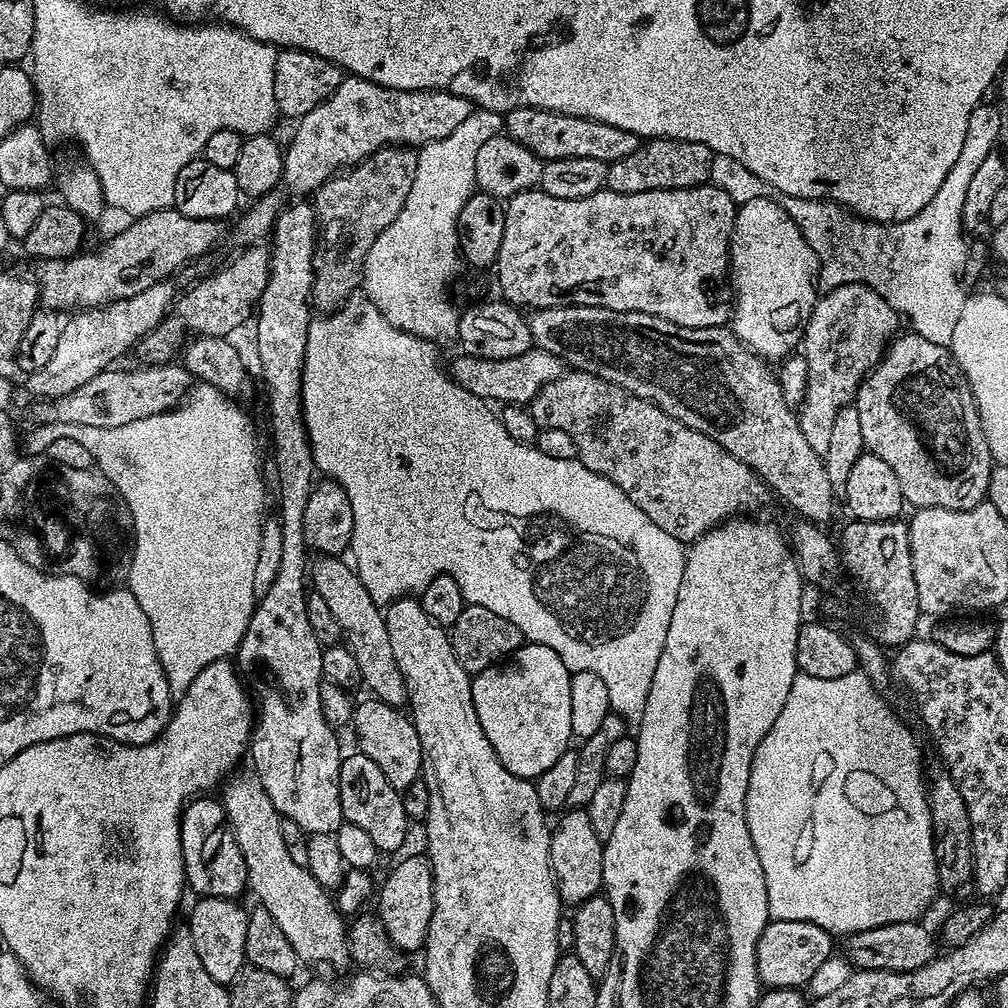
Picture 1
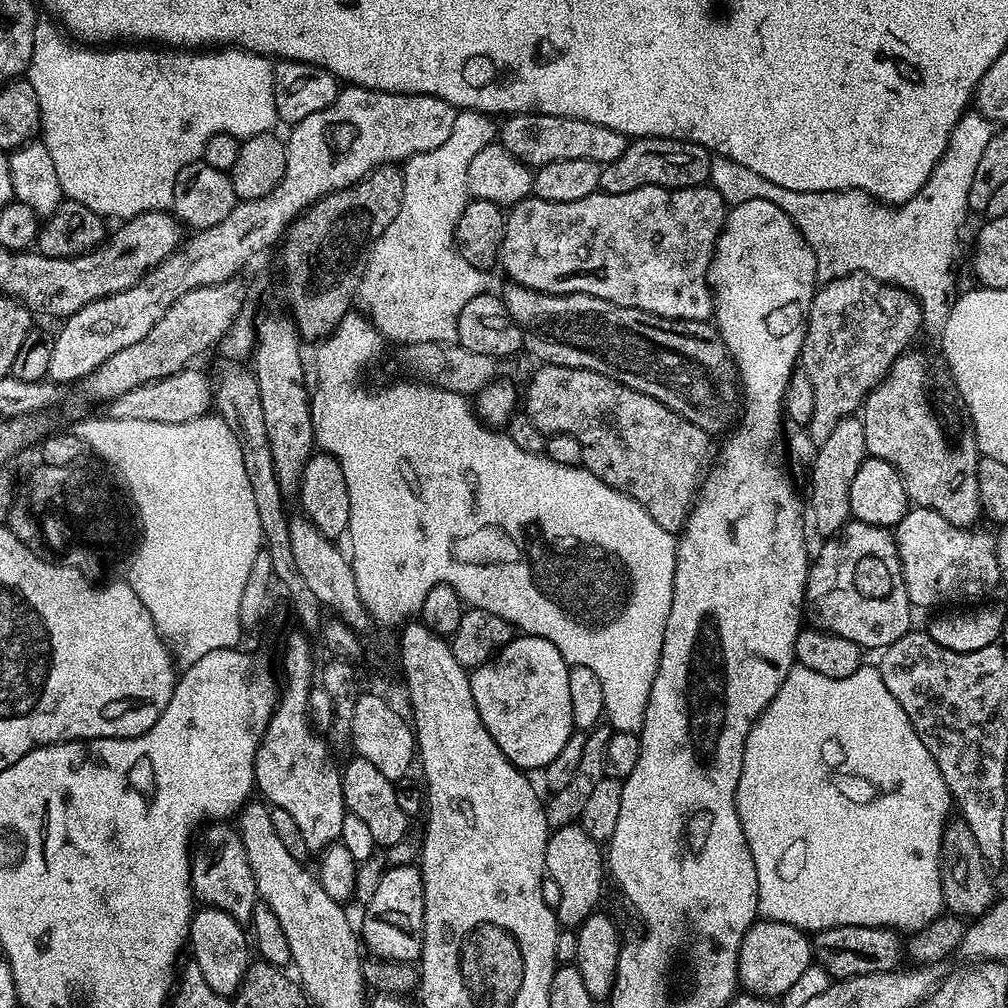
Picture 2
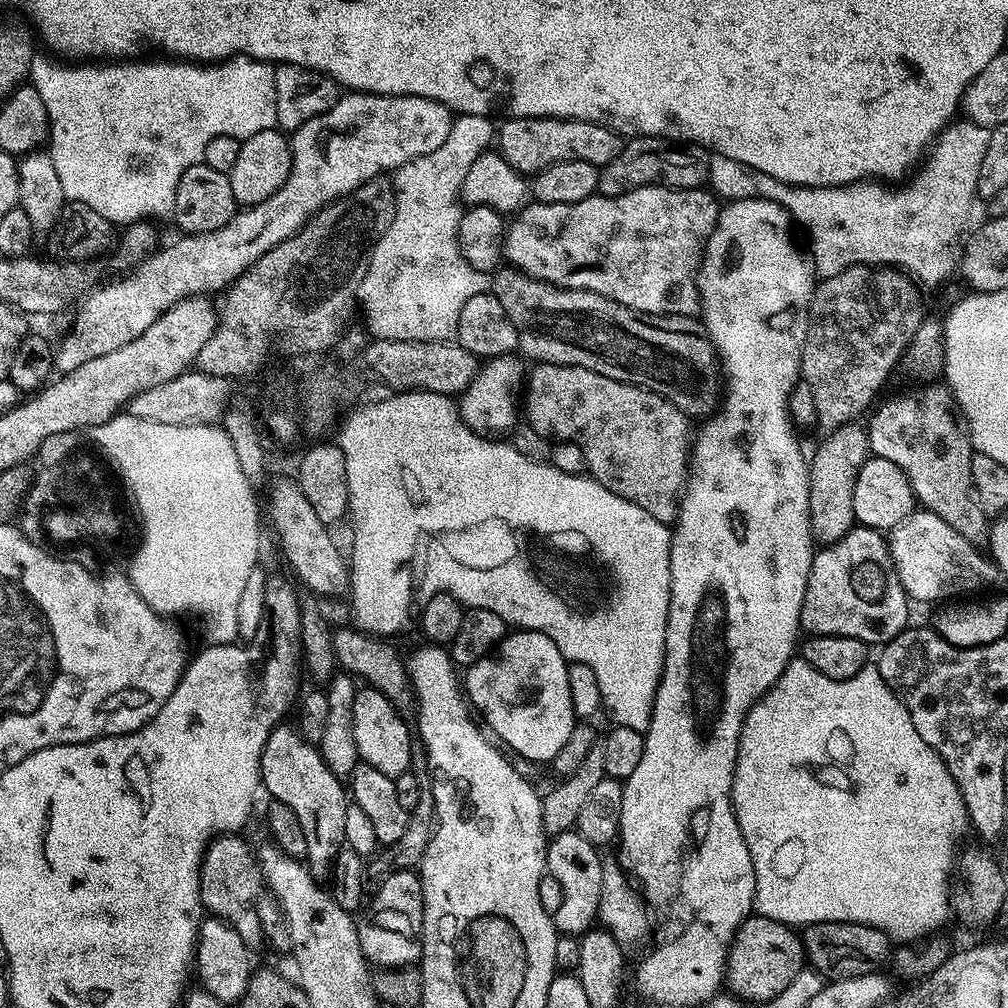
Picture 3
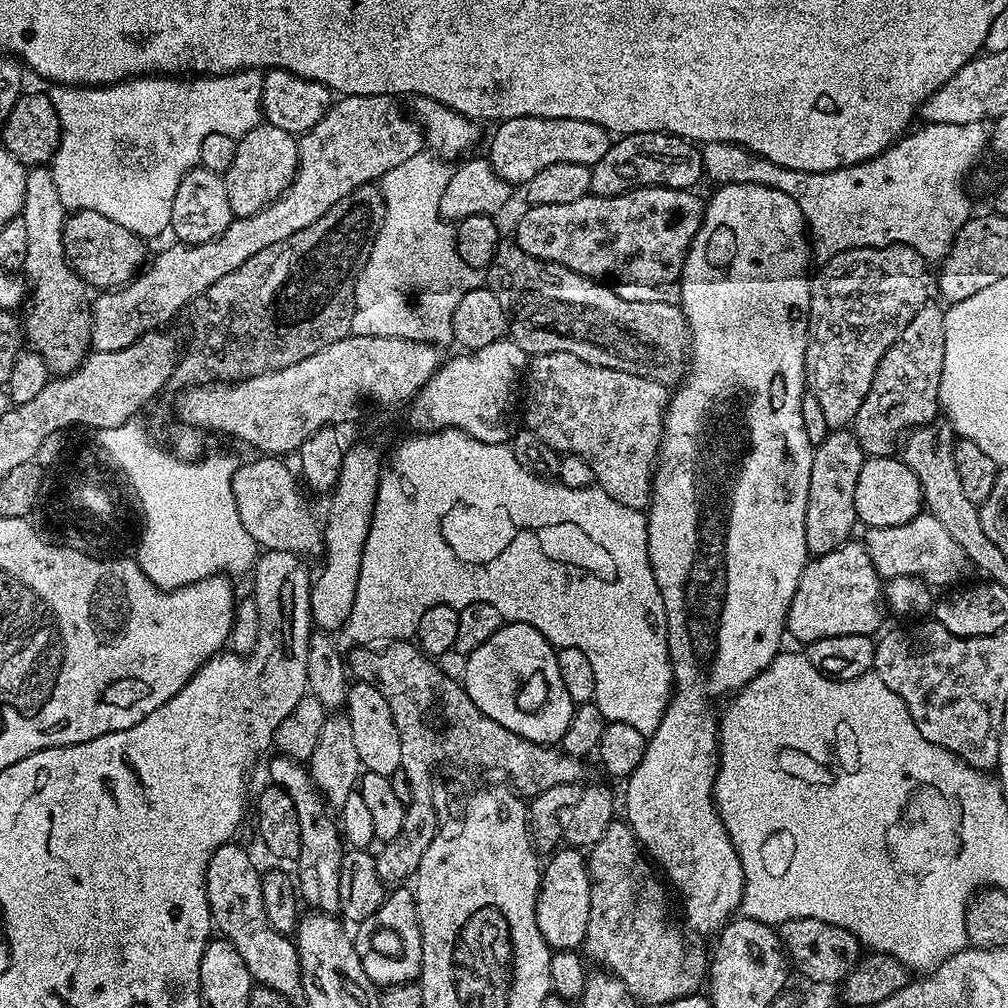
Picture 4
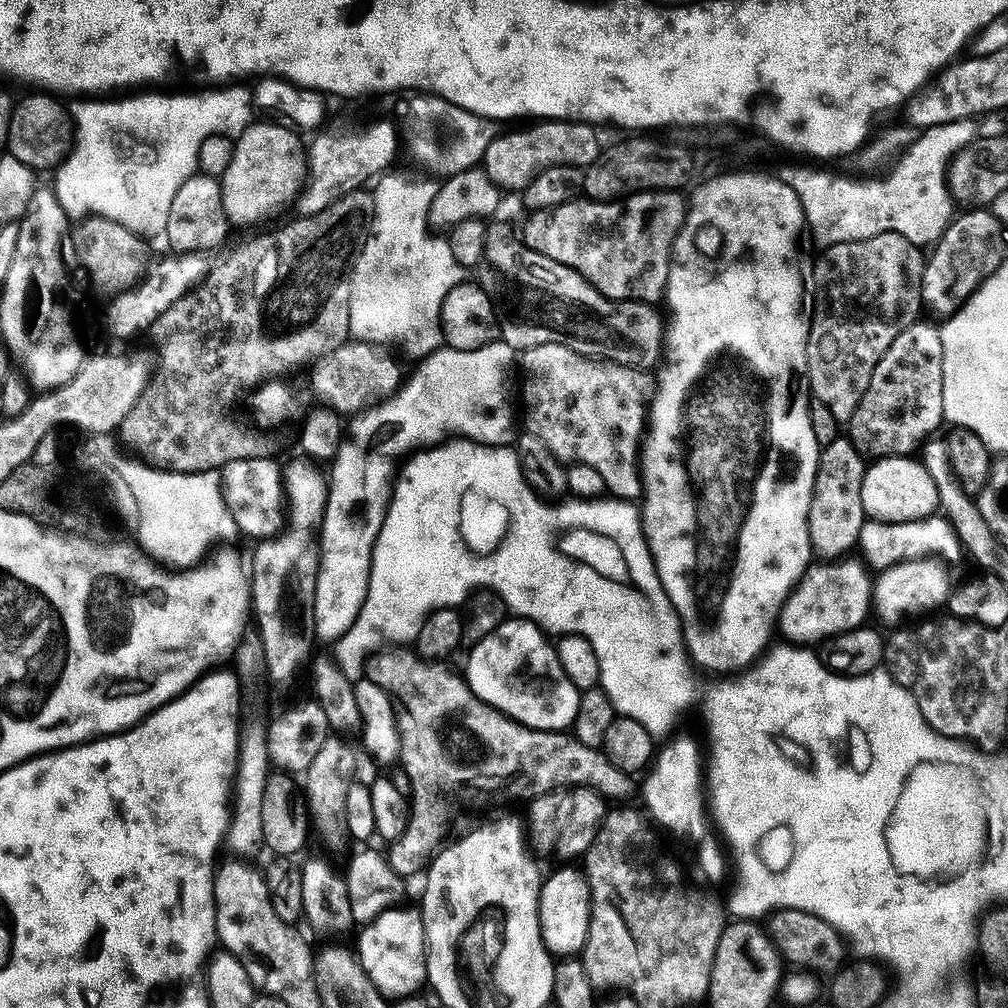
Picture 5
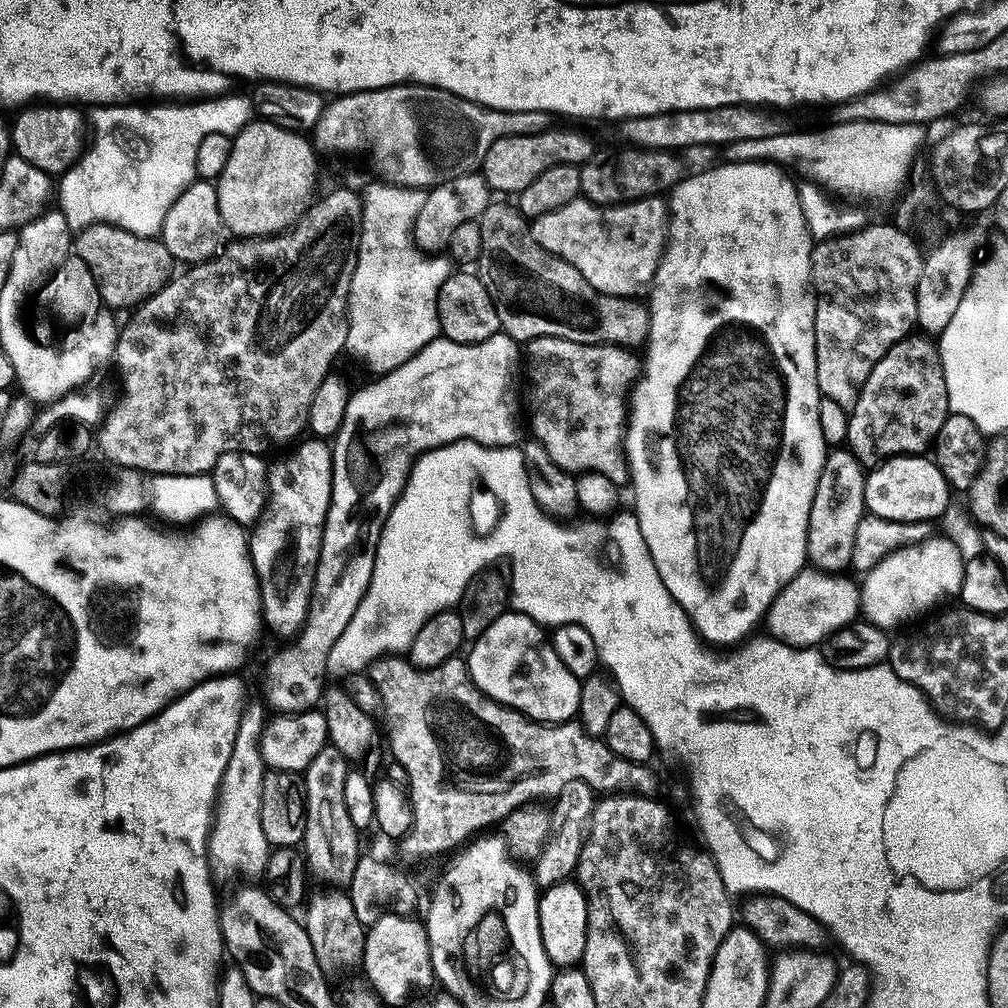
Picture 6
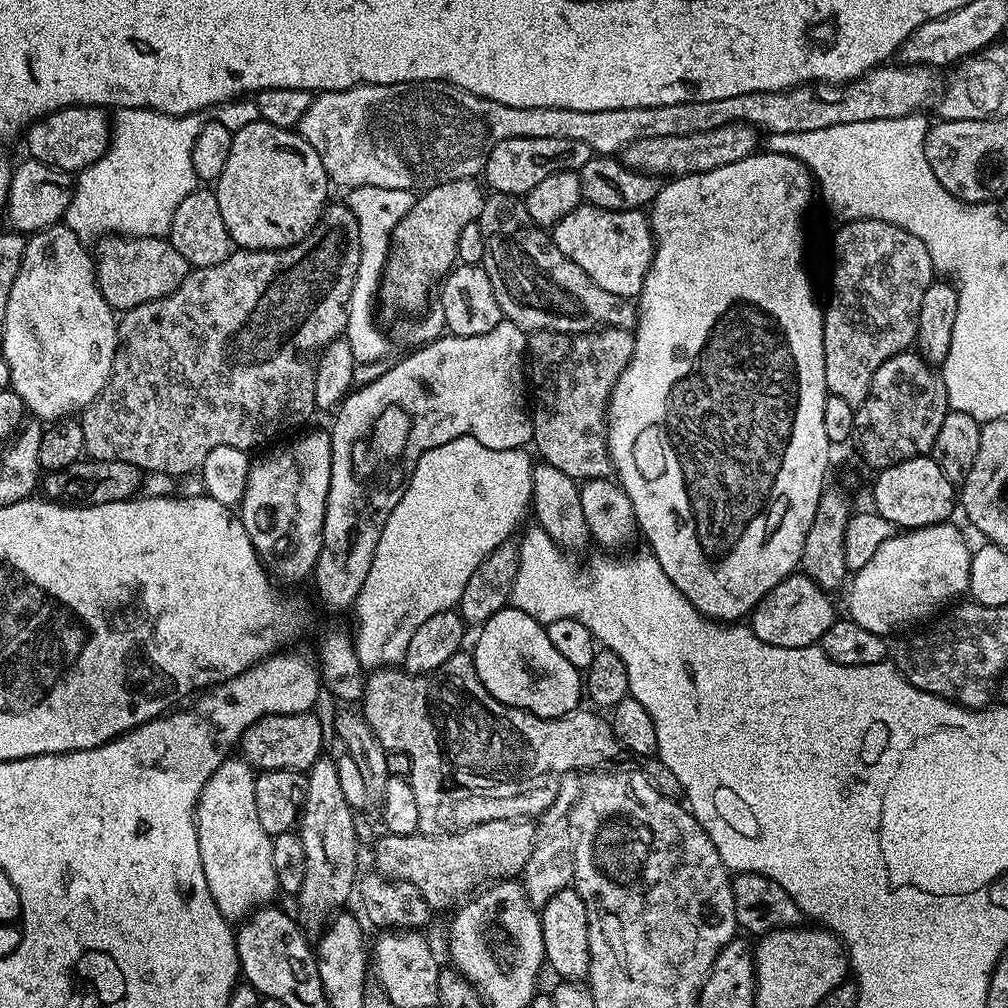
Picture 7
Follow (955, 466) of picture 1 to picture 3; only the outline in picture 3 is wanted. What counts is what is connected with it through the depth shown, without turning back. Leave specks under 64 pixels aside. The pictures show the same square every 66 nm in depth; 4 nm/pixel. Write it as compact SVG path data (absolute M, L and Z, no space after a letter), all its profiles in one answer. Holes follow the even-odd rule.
M940 382L929 383L926 387L929 388L917 396L902 396L888 401L880 409L877 407L871 413L872 421L866 424L868 447L872 456L886 458L886 462L894 462L904 471L917 501L927 511L938 514L946 526L954 526L954 530L958 530L958 534L962 534L962 538L971 544L984 546L988 542L990 520L977 506L973 496L970 474L970 462L974 455L972 437L968 435L968 425L962 419L960 407L952 393L943 383L938 383Z

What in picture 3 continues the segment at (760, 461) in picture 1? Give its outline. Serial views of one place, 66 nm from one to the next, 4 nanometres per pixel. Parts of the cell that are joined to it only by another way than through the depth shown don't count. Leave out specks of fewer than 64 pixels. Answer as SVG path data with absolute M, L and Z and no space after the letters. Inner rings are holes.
M519 270L504 271L497 271L493 275L490 291L498 298L498 302L502 302L502 310L506 310L510 322L516 328L519 351L524 351L532 362L573 364L579 368L594 370L598 374L606 374L606 378L639 384L641 388L657 392L689 417L709 411L708 403L712 400L716 376L718 380L718 357L712 340L699 319L639 312L593 292L558 288L545 280L535 280Z

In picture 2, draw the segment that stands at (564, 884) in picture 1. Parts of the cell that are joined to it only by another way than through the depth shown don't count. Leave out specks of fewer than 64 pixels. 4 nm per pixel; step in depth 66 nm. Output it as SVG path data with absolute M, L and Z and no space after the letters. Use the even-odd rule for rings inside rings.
M579 823L567 824L555 829L549 835L544 866L547 875L556 883L560 891L560 905L555 905L554 911L557 921L565 929L575 929L582 921L597 911L600 895L606 884L606 856L601 845Z

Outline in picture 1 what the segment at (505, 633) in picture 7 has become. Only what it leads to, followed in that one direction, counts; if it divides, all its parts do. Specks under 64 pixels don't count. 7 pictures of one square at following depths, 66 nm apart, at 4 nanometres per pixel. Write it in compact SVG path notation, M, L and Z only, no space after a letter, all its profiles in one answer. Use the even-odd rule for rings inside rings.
M541 644L520 645L517 652L472 676L474 714L482 722L482 731L490 738L498 762L510 774L532 780L541 776L564 752L573 739L570 726L570 682L572 673L550 650Z

